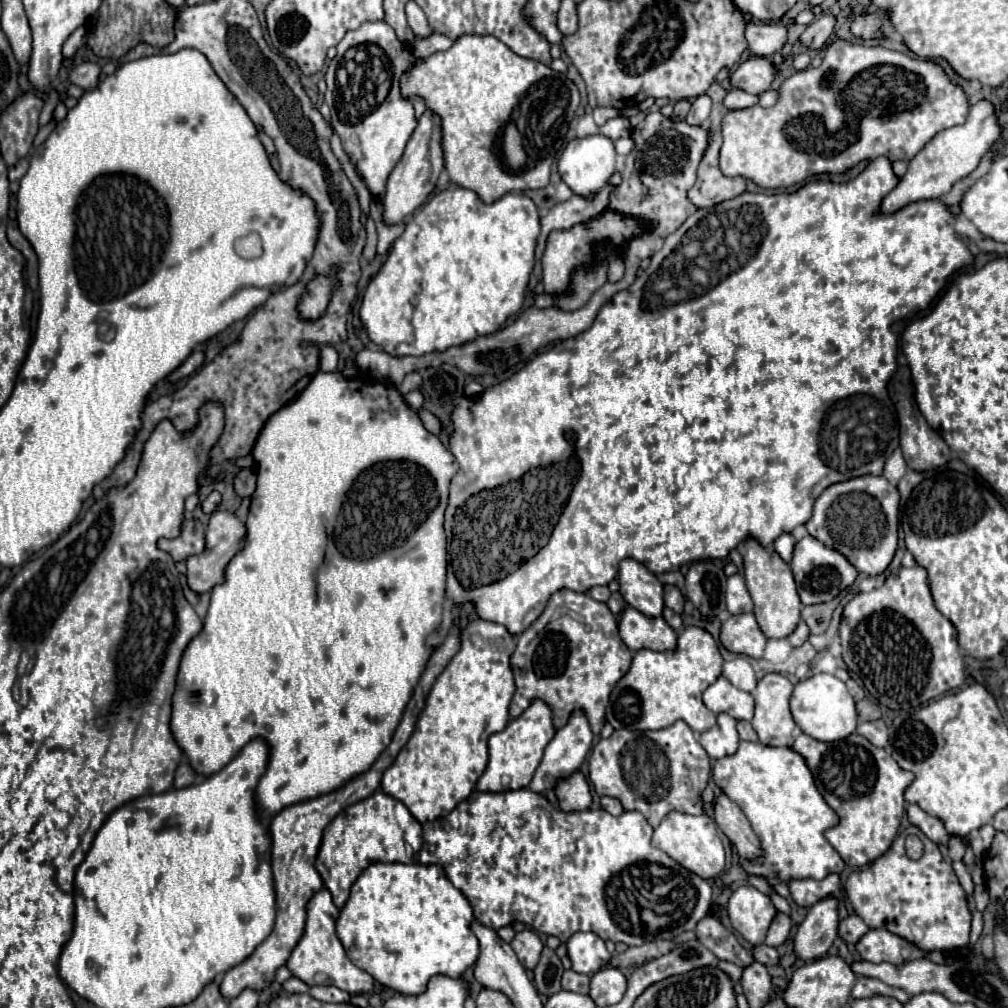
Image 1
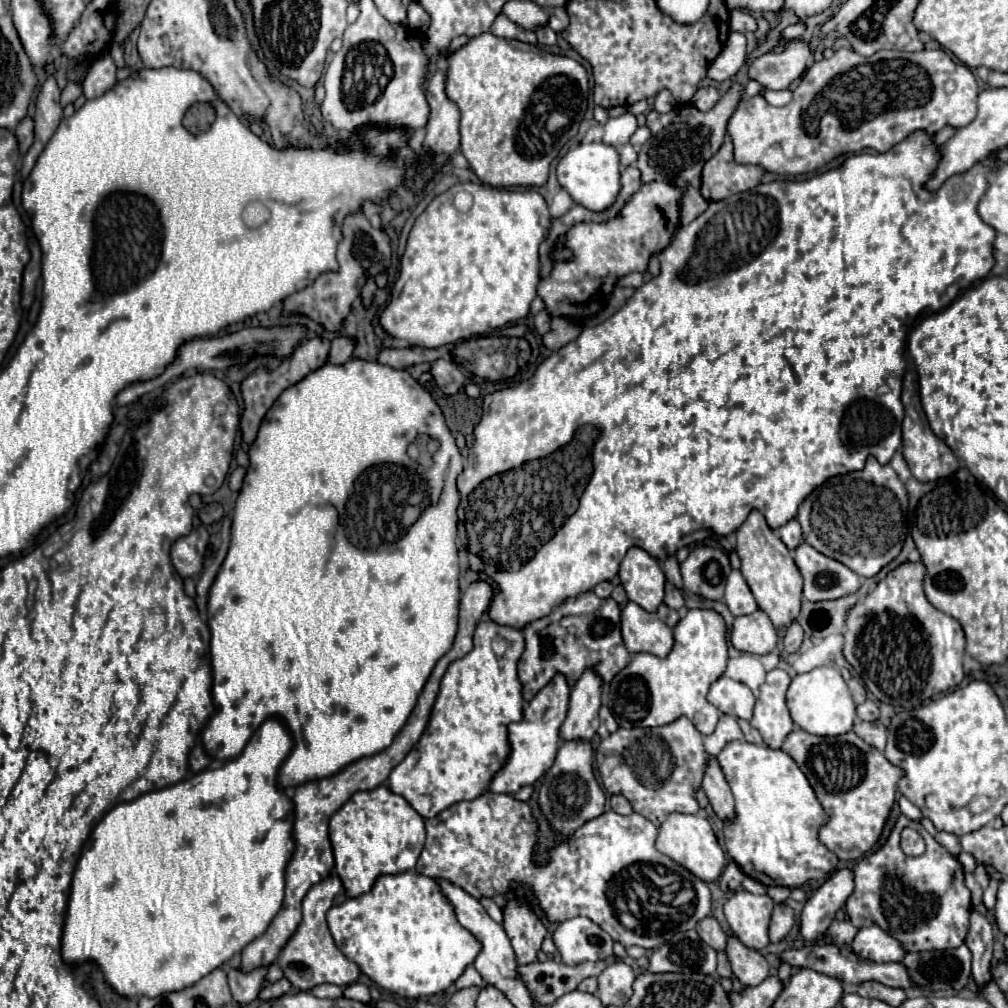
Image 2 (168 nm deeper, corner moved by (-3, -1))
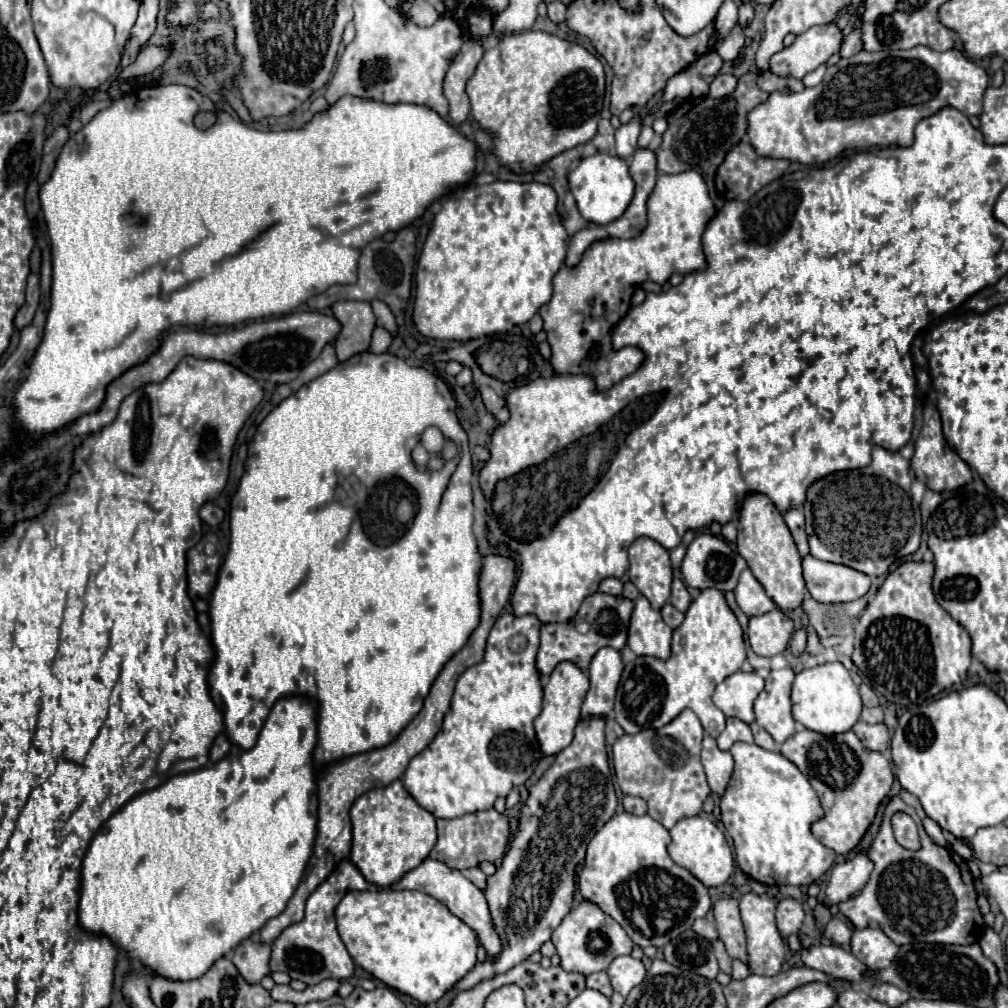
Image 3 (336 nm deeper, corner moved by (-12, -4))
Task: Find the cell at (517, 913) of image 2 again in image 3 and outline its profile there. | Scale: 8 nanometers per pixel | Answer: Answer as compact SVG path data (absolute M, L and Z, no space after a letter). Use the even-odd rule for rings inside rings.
M592 716L580 720L570 746L556 754L554 764L530 788L510 846L496 866L496 872L486 878L486 888L482 890L494 930L502 940L502 952L496 960L486 956L484 962L478 962L454 984L456 992L470 990L524 962L550 940L552 930L570 912L576 888L576 868L586 858L592 836L614 816L618 804L608 766L604 726L606 718Z

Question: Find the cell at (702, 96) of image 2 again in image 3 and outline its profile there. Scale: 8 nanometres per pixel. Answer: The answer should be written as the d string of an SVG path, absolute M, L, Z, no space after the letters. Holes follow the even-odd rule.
M718 74L710 84L710 96L712 98L724 98L734 92L738 84L738 78L734 74Z

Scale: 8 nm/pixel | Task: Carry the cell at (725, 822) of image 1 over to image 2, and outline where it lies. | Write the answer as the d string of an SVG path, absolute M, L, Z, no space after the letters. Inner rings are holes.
M711 757L707 761L707 771L703 777L703 785L701 785L711 801L713 811L717 813L717 817L721 821L733 821L735 819L735 801L733 801L733 793L723 777L723 773L719 771L719 763L715 763L715 757Z

